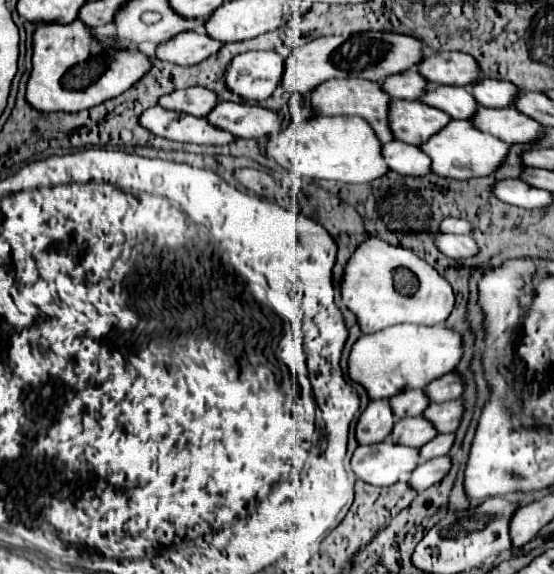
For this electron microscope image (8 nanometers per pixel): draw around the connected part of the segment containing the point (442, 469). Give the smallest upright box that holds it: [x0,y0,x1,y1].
[411,455,451,491]

